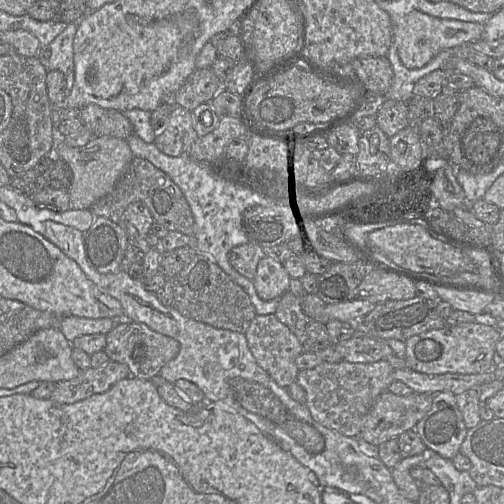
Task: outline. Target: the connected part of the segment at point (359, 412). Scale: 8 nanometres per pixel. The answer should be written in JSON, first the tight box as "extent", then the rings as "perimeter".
{"extent":[295,359,394,437],"perimeter":[[[385,359],[372,363],[323,361],[315,368],[299,371],[295,381],[304,389],[306,406],[316,422],[342,435],[358,437],[376,399],[394,381],[394,370]]]}

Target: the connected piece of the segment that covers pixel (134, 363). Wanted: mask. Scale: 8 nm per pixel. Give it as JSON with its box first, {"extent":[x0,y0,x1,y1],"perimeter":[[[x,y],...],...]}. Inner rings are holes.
{"extent":[104,319,180,380],"perimeter":[[[121,319],[117,320],[114,328],[106,334],[104,350],[110,360],[126,364],[130,376],[150,380],[159,375],[163,366],[177,356],[180,344],[174,338],[158,333],[144,323]]]}

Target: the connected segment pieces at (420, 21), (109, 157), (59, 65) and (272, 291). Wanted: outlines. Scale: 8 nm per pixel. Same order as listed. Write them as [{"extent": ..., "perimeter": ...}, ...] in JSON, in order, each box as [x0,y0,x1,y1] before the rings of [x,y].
[{"extent":[393,10,484,69],"perimeter":[[[413,10],[393,26],[393,43],[402,64],[408,69],[426,66],[439,52],[460,45],[469,45],[480,40],[484,24],[455,19],[437,18],[418,10]]]},{"extent":[54,136,134,209],"perimeter":[[[98,136],[82,147],[69,147],[58,139],[54,155],[65,161],[73,173],[73,181],[68,190],[73,209],[88,209],[106,196],[130,165],[134,155],[126,139]]]},{"extent":[37,23,77,92],"perimeter":[[[70,23],[49,45],[50,57],[45,59],[39,50],[37,58],[47,71],[59,70],[66,79],[68,92],[73,87],[75,80],[73,41],[77,32],[77,23]]]},{"extent":[253,255,290,301],"perimeter":[[[267,255],[259,261],[253,279],[258,296],[265,301],[280,298],[289,290],[290,281],[284,265]]]}]

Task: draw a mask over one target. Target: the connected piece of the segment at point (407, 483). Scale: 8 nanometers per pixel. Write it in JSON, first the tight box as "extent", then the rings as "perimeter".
{"extent":[391,449,436,502],"perimeter":[[[426,449],[423,453],[402,460],[391,469],[392,477],[401,493],[413,502],[417,502],[421,493],[420,483],[410,474],[413,467],[424,468],[424,461],[436,453]]]}

